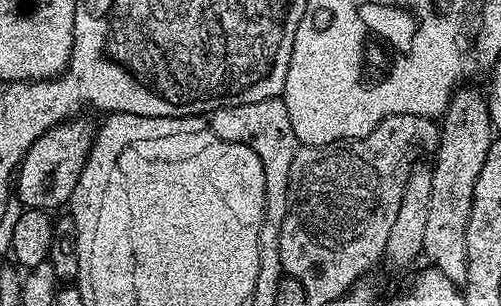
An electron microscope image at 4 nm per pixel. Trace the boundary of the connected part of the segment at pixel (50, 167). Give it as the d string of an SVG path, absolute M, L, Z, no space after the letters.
M75 116L60 123L59 126L52 127L48 132L44 132L44 136L37 138L28 148L16 171L16 198L23 202L21 205L32 210L47 212L54 212L57 206L65 207L80 180L80 172L84 172L84 164L88 160L90 149L94 146L95 133L96 126L93 126L86 116Z

